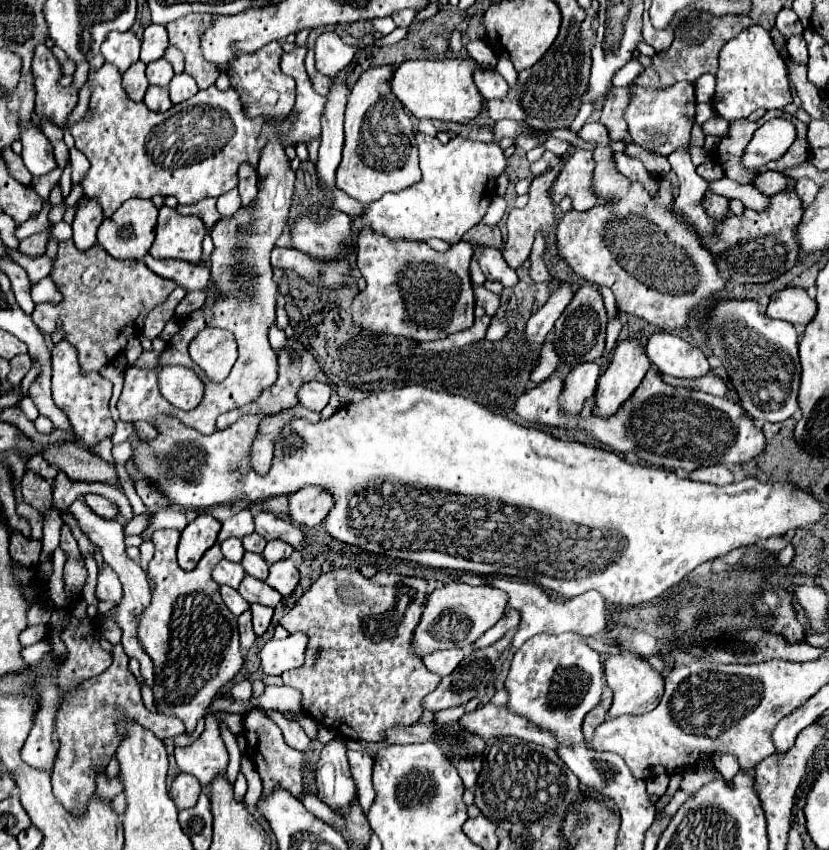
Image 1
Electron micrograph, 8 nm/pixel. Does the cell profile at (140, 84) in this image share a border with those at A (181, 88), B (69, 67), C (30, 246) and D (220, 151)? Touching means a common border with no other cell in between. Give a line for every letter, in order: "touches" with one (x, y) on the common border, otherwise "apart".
A: apart
B: apart
C: apart
D: touches (126, 92)

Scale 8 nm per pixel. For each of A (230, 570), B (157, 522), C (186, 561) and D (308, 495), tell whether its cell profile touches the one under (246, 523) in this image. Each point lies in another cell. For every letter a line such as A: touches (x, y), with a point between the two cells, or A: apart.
A: apart
B: apart
C: touches (218, 532)
D: apart

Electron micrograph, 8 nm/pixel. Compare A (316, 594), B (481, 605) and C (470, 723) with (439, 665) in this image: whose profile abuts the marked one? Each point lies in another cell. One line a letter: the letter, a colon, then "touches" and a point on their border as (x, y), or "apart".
A: touches (430, 670)
B: touches (444, 649)
C: apart

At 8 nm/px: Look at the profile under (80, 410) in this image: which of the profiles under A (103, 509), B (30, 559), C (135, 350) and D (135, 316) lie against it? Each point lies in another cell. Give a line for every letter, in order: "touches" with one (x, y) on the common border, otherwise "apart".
A: apart
B: apart
C: apart
D: touches (78, 358)

